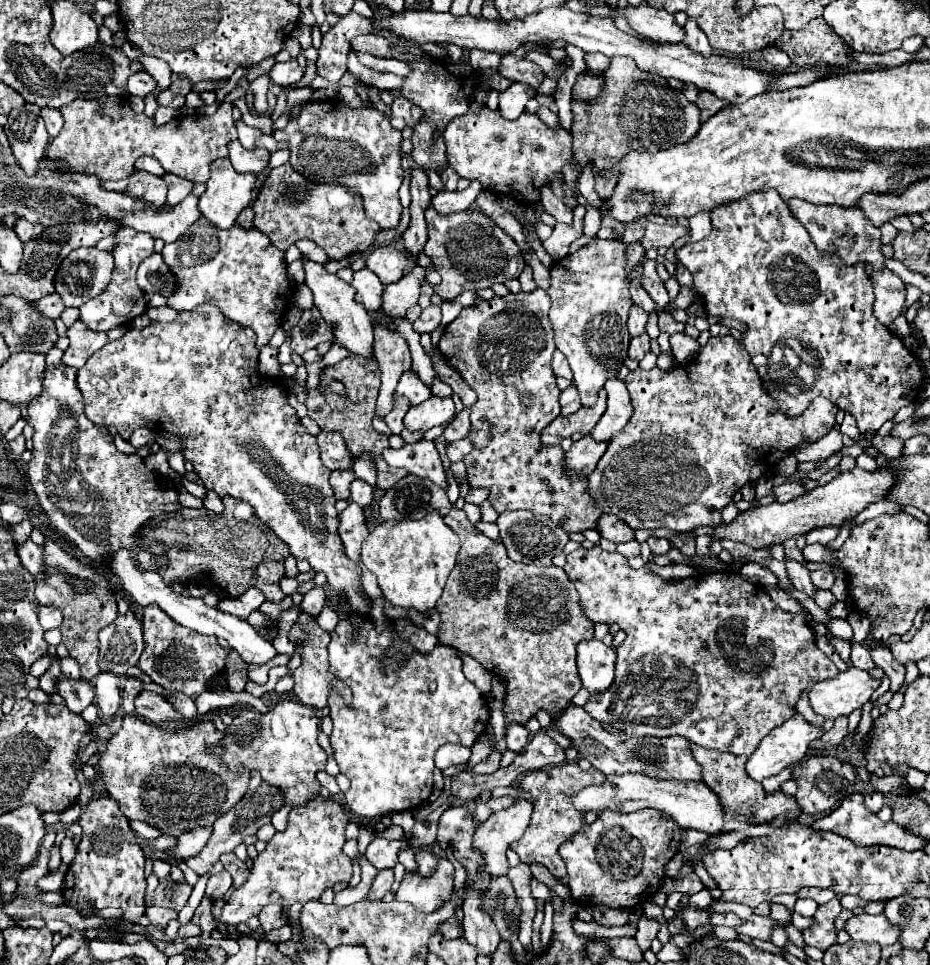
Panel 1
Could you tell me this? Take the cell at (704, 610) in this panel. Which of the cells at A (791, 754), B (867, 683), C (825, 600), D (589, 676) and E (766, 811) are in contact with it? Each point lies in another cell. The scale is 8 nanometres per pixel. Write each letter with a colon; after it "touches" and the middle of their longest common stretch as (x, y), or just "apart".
A: touches (768, 733)
B: touches (828, 678)
C: apart
D: touches (613, 679)
E: touches (718, 749)

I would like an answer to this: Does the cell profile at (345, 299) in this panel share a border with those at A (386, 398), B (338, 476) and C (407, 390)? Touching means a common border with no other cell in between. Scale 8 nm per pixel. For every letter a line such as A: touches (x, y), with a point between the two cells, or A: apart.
A: touches (373, 341)
B: apart
C: apart

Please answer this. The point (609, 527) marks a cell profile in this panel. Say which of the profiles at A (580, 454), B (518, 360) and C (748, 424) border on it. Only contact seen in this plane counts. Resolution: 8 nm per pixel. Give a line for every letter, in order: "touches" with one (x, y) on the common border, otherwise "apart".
A: apart
B: touches (597, 520)
C: touches (621, 519)

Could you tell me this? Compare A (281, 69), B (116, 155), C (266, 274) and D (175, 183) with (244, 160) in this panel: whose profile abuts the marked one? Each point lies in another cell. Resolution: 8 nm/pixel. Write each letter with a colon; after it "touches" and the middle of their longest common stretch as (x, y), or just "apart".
A: apart
B: touches (227, 145)
C: apart
D: apart

